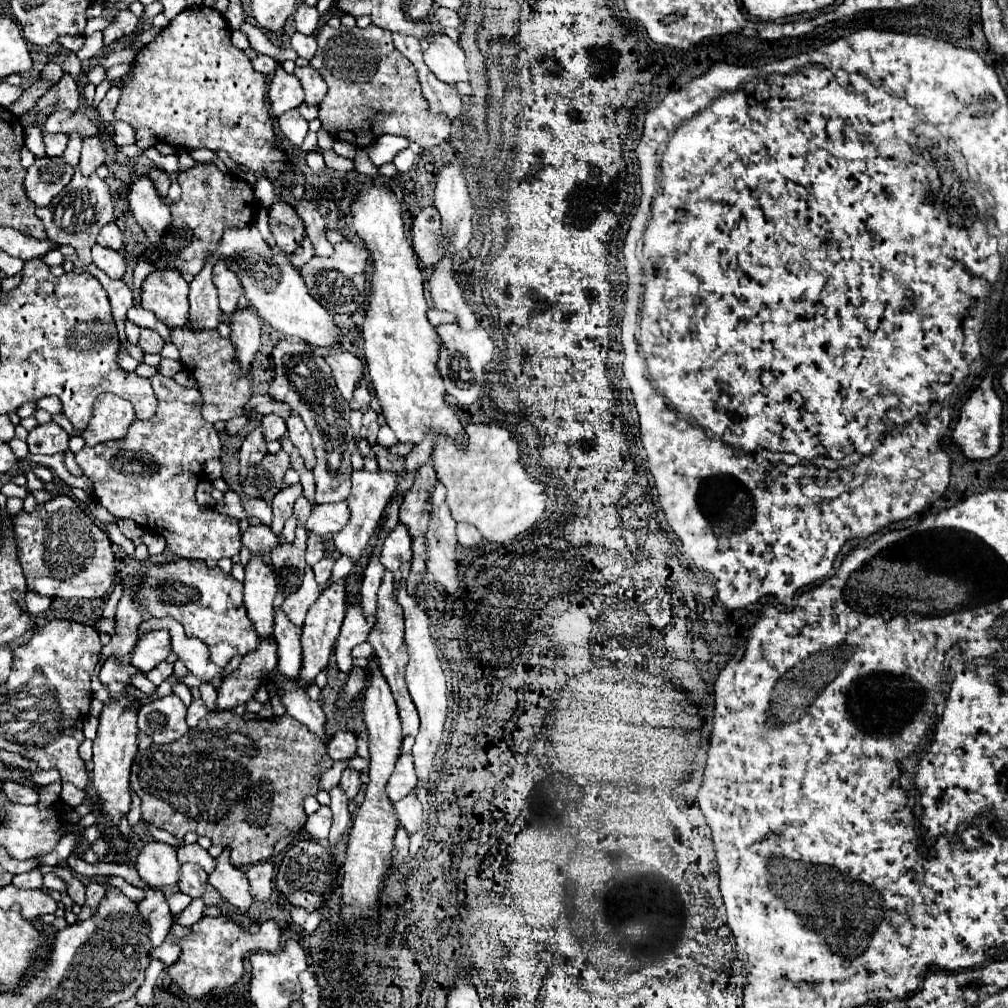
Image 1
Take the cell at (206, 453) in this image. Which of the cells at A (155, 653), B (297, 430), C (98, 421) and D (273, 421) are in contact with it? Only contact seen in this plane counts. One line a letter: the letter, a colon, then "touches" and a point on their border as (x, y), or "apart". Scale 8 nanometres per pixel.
A: apart
B: apart
C: touches (112, 440)
D: apart

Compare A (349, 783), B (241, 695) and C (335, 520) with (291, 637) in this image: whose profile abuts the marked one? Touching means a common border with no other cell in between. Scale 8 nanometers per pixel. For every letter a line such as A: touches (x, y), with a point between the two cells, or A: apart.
A: apart
B: touches (276, 653)
C: apart

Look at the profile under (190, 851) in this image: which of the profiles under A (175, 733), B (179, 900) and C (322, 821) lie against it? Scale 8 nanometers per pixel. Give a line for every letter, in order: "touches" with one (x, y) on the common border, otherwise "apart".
A: apart
B: apart
C: apart

